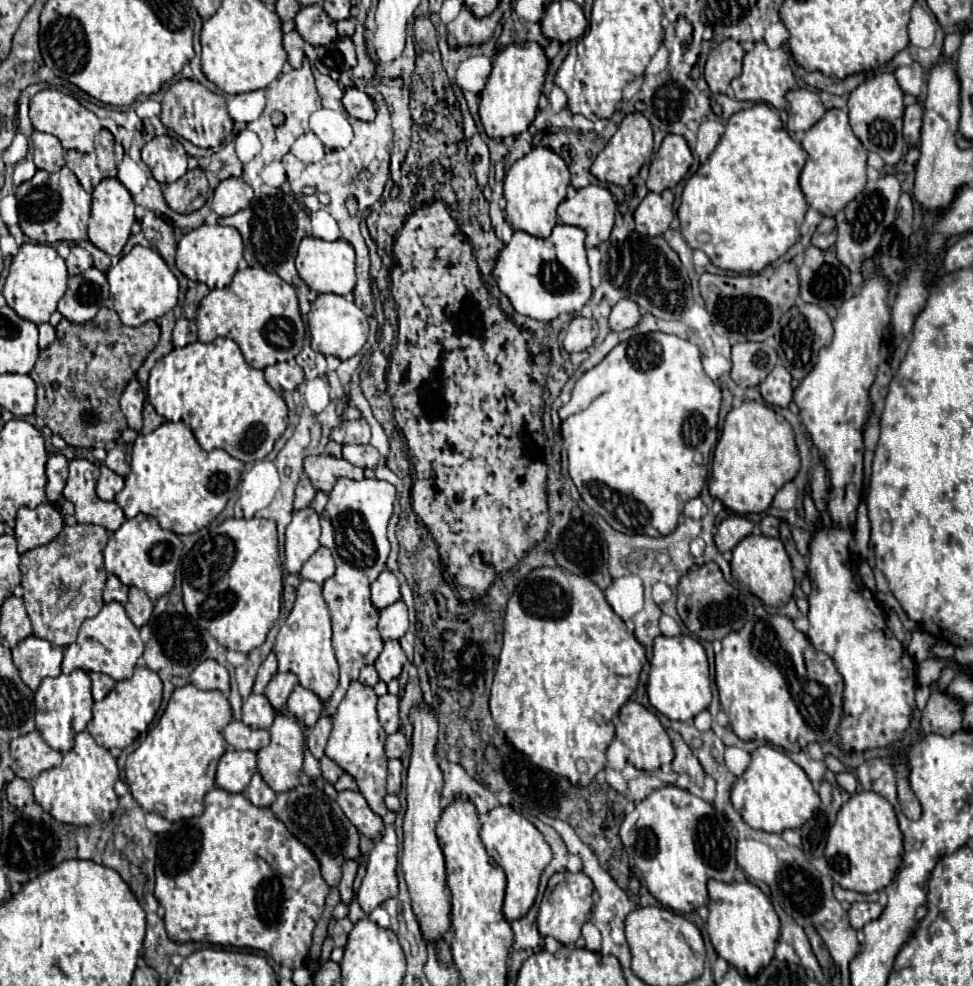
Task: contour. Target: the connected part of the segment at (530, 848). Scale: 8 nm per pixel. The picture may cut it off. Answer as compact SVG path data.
M497 806L495 810L491 810L487 826L481 828L479 836L487 854L507 874L507 890L505 890L505 902L503 902L505 920L511 922L511 920L523 918L537 898L541 872L553 858L549 844L545 842L543 834L527 818L517 814L511 806Z

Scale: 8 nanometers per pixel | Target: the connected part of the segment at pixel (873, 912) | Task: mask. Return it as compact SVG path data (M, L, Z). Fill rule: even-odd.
M853 902L849 908L849 922L855 930L861 930L867 922L879 918L883 906L877 902Z

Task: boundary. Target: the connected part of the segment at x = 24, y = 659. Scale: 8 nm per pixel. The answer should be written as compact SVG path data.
M29 636L13 650L13 664L19 670L21 680L35 692L43 678L61 674L63 648L43 638Z

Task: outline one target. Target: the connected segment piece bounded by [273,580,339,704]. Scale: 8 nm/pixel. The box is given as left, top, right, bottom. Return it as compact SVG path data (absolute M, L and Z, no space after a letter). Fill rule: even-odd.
M301 580L297 600L287 622L281 626L273 652L277 656L281 672L293 672L303 688L315 692L323 704L329 702L331 692L337 688L339 682L339 668L331 646L331 616L323 602L319 584L311 580Z

